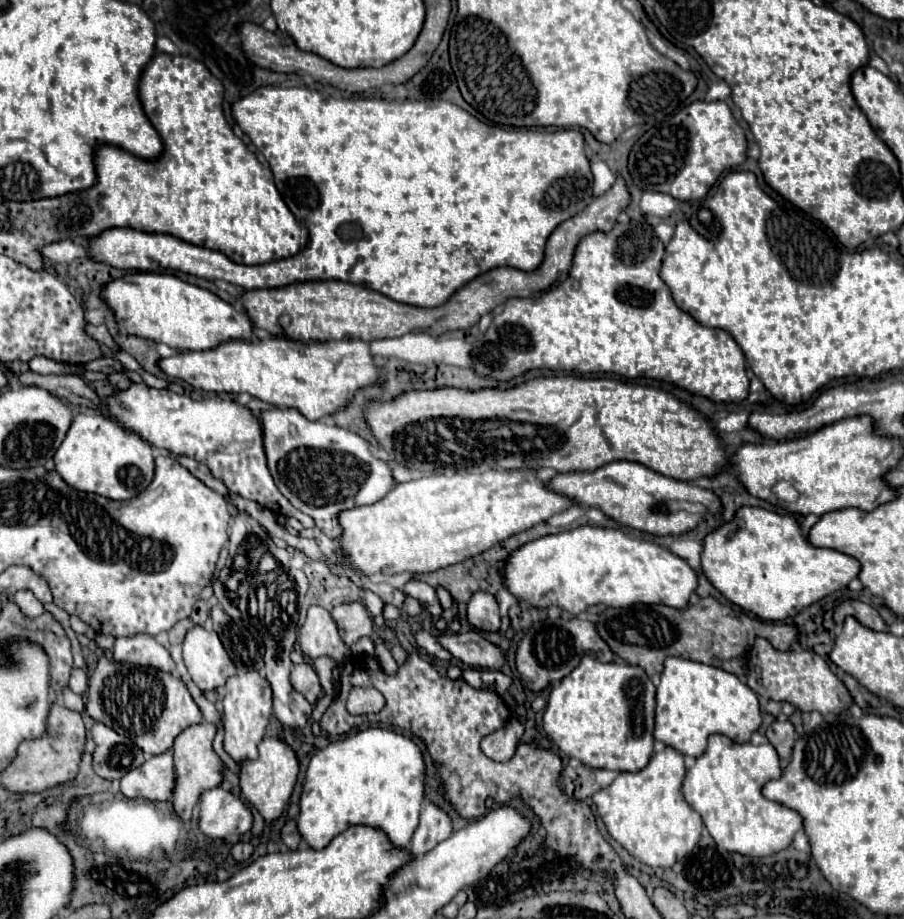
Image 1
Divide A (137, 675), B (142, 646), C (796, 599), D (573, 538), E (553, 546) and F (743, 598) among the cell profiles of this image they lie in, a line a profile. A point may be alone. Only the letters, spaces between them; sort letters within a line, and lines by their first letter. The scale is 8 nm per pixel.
A
B
C F
D E

